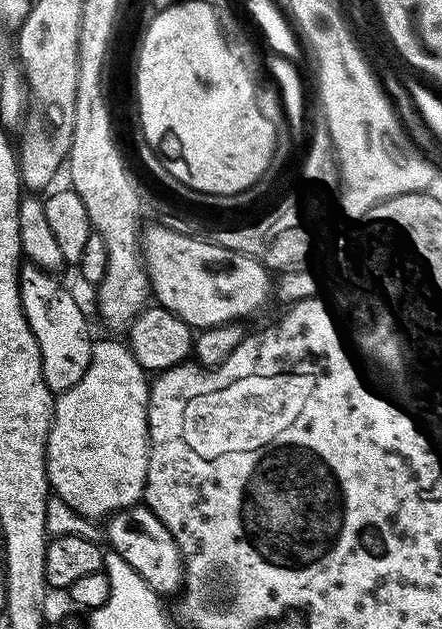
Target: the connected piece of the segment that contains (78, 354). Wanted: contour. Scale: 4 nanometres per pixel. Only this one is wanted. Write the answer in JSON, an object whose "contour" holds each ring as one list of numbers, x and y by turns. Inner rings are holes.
{"contour":[[29,261,21,264,20,271,25,276,20,283,22,308,40,349,44,381,55,393,72,389,72,385,84,377,90,364,92,338,90,327,86,324,86,315,81,305,74,300,73,293,58,277,50,273,39,273,39,267],[26,275,30,276,26,279]]}

